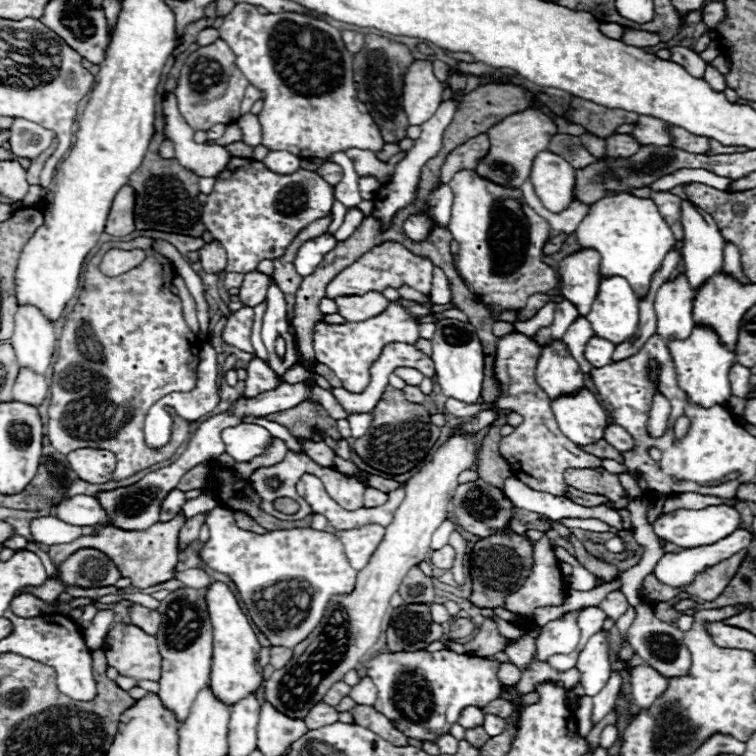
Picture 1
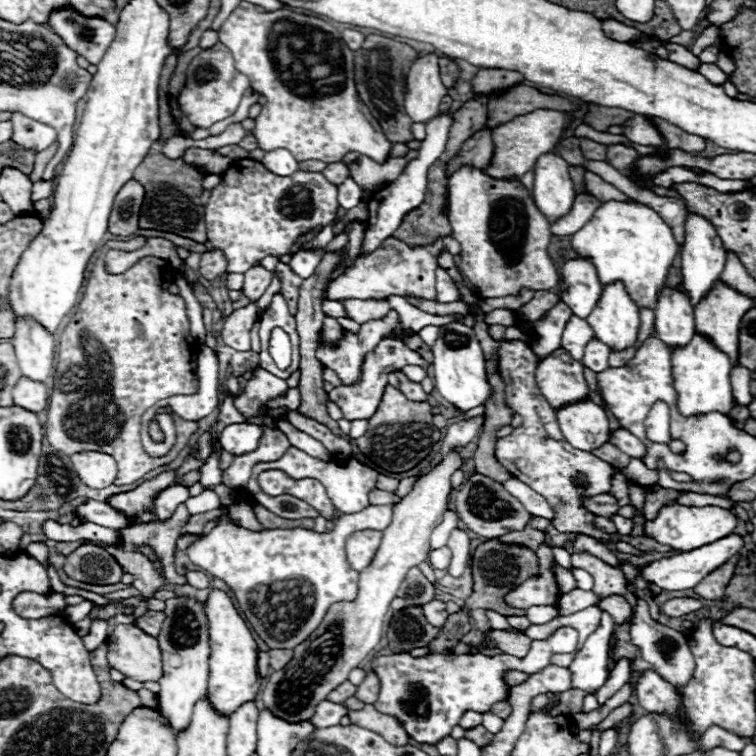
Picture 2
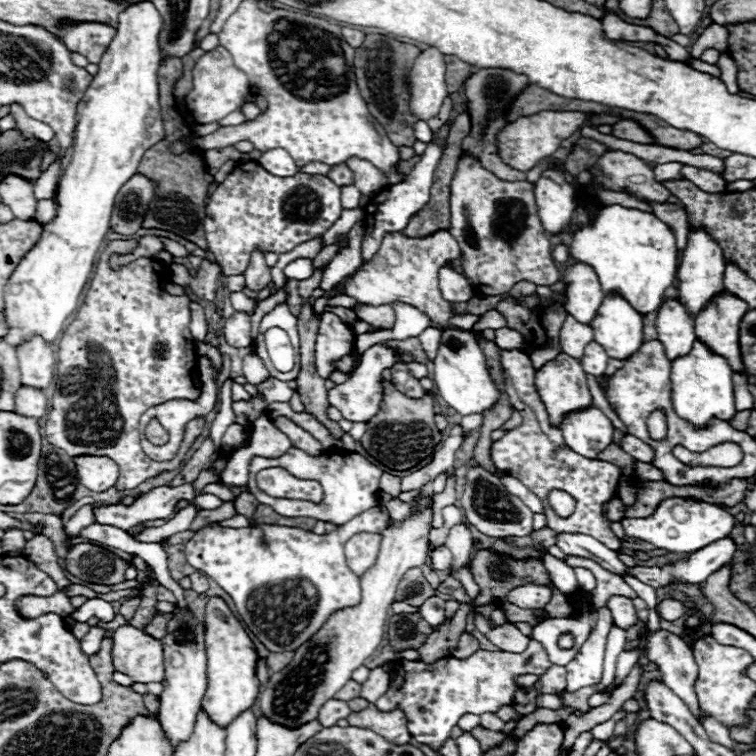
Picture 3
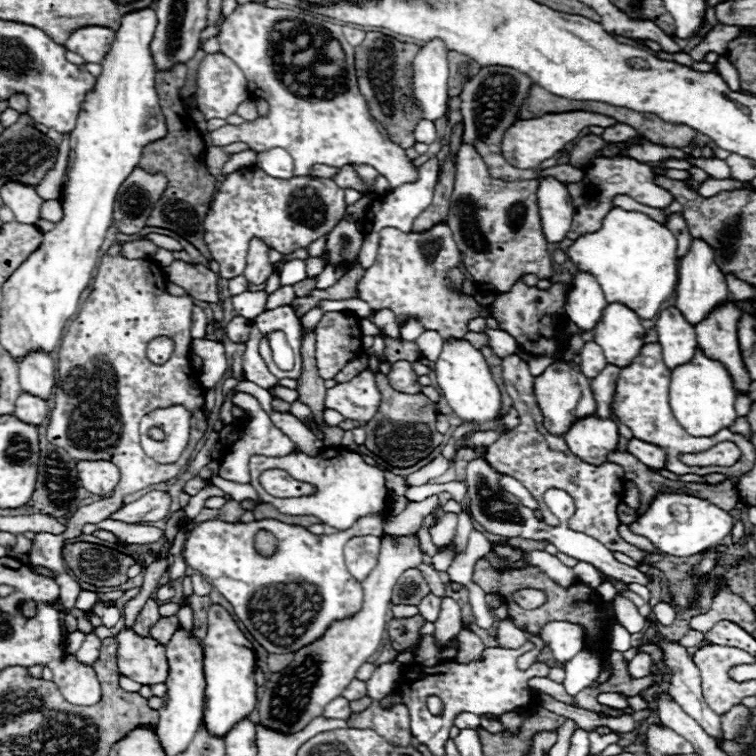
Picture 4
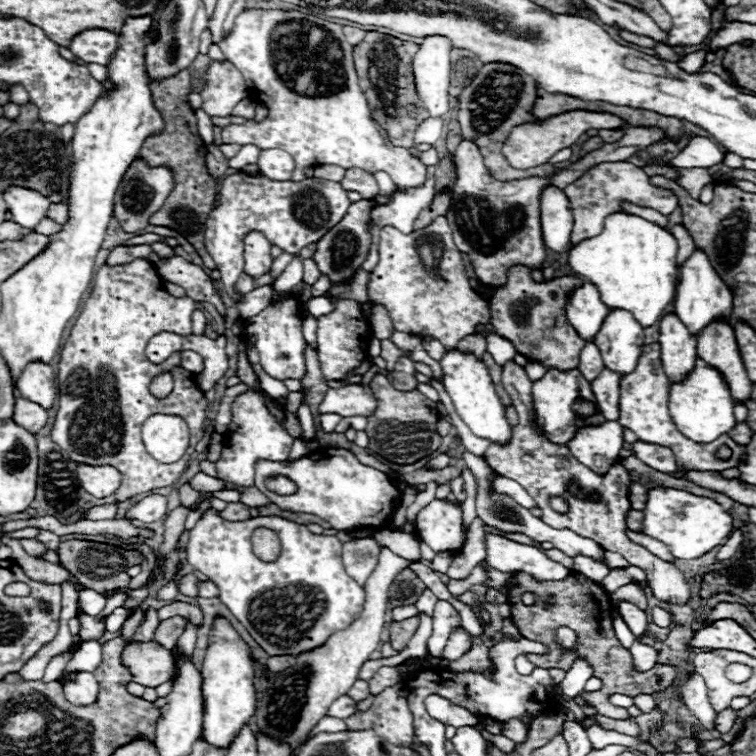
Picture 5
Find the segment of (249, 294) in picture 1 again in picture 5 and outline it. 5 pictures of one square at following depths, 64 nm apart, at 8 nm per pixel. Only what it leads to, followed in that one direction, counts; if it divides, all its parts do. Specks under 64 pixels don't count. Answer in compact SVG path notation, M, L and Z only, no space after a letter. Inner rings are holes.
M248 234L246 238L246 254L244 254L246 266L244 272L252 278L258 278L266 274L272 266L272 256L270 256L270 242L262 234Z

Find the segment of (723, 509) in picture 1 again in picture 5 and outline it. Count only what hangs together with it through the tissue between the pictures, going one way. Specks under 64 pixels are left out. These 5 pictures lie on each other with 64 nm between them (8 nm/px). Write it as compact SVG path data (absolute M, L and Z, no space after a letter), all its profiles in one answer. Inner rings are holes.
M654 488L648 492L648 502L644 512L644 534L650 538L660 540L666 544L672 552L674 558L682 560L692 560L714 546L724 544L724 540L732 532L732 516L722 510L716 502L710 498L700 498L694 494L688 494L684 490L674 490L674 488Z

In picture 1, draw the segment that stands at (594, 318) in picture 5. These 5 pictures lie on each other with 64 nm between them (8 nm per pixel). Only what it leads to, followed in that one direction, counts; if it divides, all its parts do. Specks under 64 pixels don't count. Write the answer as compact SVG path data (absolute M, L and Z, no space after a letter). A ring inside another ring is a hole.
M582 248L560 262L560 294L578 306L586 316L600 286L600 254L594 248Z

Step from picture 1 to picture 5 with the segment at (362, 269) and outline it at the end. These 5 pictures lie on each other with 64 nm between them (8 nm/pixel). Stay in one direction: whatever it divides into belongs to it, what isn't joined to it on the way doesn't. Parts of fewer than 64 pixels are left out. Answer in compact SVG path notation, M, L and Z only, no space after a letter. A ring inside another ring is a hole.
M436 218L430 226L416 230L412 234L402 234L392 226L386 226L380 230L380 260L370 272L368 280L368 300L370 304L382 304L390 316L392 324L400 332L424 332L422 336L430 334L442 342L446 350L454 348L464 336L474 334L474 326L478 322L488 324L490 322L490 308L488 302L482 300L472 288L470 280L466 276L462 252L452 242L452 230L446 222L446 218Z

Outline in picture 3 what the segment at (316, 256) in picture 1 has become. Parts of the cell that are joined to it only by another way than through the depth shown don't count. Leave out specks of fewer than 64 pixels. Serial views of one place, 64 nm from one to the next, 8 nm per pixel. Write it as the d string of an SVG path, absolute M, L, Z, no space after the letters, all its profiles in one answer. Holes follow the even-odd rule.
M296 258L284 268L286 278L296 278L296 280L306 280L312 276L312 272L314 272L314 266L310 258Z

